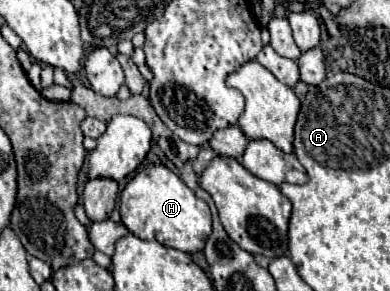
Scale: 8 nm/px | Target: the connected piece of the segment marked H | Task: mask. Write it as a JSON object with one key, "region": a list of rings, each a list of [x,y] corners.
{"region":[[[149,166],[137,172],[121,192],[119,212],[121,222],[135,236],[143,240],[157,240],[187,254],[201,252],[211,234],[211,212],[207,202],[197,198],[195,192],[165,166]]]}

